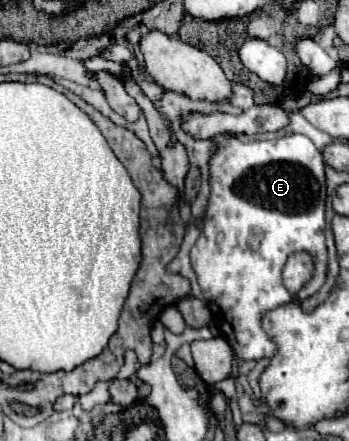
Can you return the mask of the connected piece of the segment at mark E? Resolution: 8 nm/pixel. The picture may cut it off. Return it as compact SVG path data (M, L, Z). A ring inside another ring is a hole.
M302 134L276 140L240 142L236 136L218 136L216 154L210 160L210 198L204 216L204 228L190 256L204 298L220 336L232 346L240 360L272 358L276 344L262 328L262 314L284 306L292 294L282 284L282 268L294 252L308 252L314 258L314 274L300 288L298 298L304 300L320 290L326 276L326 244L324 244L324 158L320 150Z

